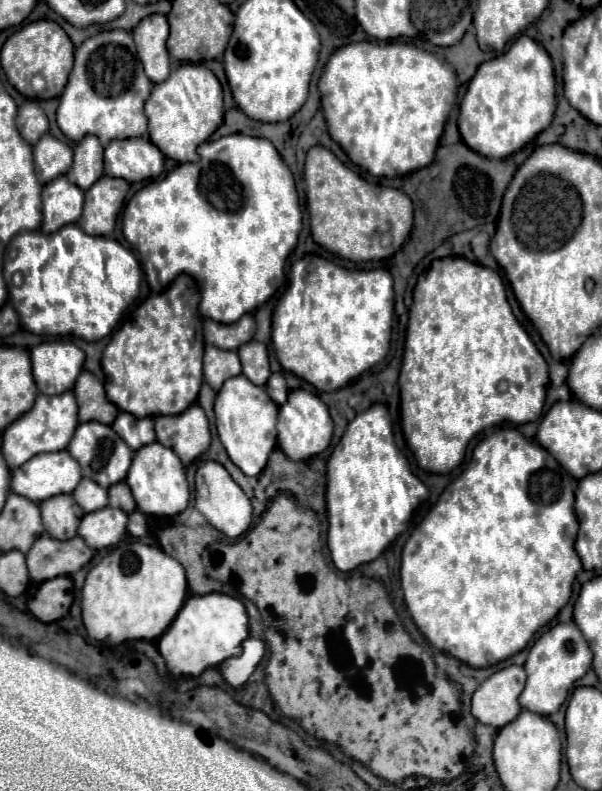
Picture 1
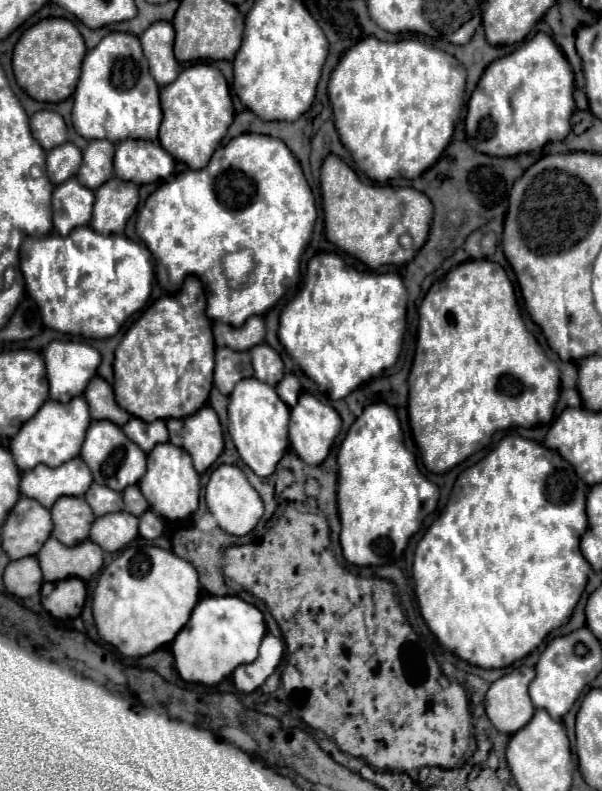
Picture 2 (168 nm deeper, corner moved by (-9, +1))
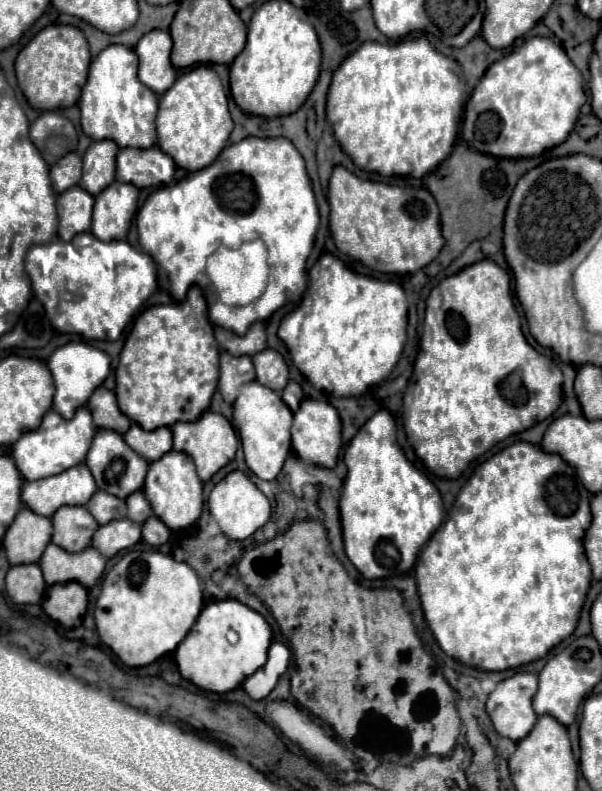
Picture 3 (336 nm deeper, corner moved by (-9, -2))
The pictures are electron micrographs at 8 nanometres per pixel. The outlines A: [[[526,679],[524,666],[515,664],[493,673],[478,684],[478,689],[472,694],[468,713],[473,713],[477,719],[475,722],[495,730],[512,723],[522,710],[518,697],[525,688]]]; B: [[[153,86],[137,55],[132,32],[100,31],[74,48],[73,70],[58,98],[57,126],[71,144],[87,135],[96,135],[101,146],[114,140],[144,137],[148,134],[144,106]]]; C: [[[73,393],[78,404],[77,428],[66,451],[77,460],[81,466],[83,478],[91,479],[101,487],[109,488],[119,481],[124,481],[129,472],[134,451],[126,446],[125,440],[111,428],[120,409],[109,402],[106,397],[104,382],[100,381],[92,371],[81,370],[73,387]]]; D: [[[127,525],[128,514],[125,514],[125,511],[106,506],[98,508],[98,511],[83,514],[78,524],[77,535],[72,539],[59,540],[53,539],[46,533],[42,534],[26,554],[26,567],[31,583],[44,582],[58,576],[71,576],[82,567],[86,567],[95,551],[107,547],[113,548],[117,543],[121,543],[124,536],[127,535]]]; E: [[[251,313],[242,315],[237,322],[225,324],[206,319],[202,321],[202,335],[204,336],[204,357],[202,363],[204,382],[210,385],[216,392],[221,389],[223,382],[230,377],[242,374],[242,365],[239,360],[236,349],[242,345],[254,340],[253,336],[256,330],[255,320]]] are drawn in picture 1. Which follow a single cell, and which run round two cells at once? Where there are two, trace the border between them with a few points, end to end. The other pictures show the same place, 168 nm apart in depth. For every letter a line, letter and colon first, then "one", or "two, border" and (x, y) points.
A: one
B: one
C: two, border (80, 422), (96, 420), (110, 426)
D: two, border (77, 535), (85, 543), (94, 551)
E: two, border (205, 345), (220, 348), (235, 350)

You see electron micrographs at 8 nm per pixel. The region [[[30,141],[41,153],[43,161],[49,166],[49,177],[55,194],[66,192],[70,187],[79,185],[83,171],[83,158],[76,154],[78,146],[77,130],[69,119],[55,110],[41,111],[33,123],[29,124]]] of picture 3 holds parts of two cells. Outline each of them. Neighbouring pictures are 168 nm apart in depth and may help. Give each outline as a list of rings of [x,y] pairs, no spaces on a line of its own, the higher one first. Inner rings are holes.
[[[55,110],[41,111],[40,116],[29,124],[29,137],[48,166],[57,164],[58,160],[66,156],[66,153],[75,152],[78,146],[76,128],[69,119],[66,119],[66,117],[63,117],[62,114]]]
[[[76,152],[66,153],[57,164],[49,166],[49,177],[55,194],[79,185],[83,171],[83,158]]]

